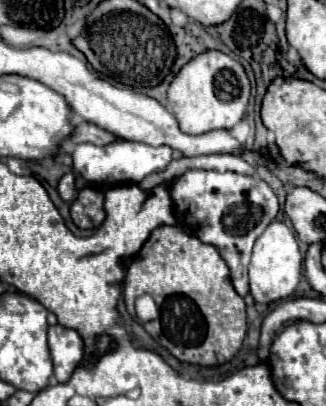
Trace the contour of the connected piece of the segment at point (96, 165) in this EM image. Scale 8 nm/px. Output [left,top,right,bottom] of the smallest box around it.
[72,140,172,186]

